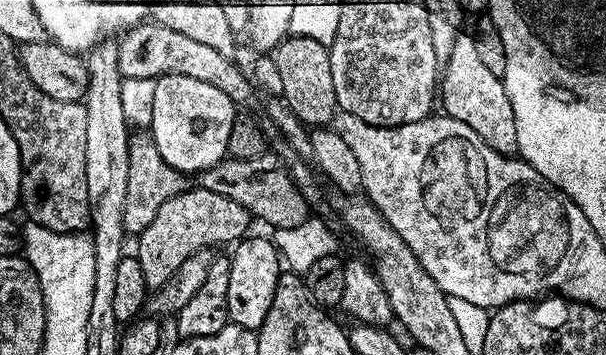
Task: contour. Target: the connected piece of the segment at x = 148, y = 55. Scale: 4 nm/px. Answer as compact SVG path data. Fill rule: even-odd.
M144 21L128 29L118 42L118 69L124 80L129 78L149 78L156 80L165 74L187 75L191 79L210 83L229 96L237 107L251 105L257 98L257 91L250 76L235 65L235 61L192 38L178 34L154 21Z

